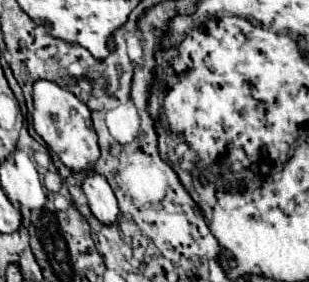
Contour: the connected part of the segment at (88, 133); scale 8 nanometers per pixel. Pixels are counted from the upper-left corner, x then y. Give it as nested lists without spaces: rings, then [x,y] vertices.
[[[37,80],[33,84],[33,100],[33,126],[35,132],[45,140],[49,150],[53,150],[61,158],[61,162],[73,172],[83,172],[87,166],[93,166],[101,152],[97,146],[97,134],[91,124],[89,108],[75,94],[49,80]]]

